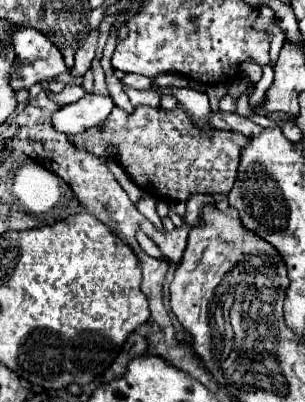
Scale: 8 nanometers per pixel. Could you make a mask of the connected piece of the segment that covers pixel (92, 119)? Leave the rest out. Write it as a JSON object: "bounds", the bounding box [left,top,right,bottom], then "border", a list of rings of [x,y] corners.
{"bounds":[52,93,112,135],"border":[[[88,93],[80,101],[70,103],[60,111],[56,111],[56,115],[52,117],[52,123],[58,131],[64,131],[66,135],[76,135],[76,133],[82,133],[84,129],[104,123],[110,111],[112,111],[110,97]]]}

